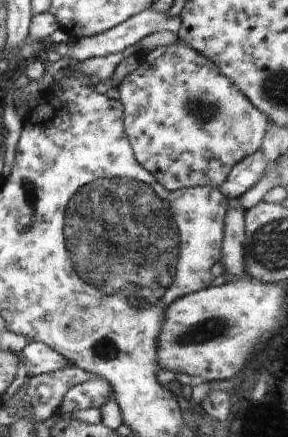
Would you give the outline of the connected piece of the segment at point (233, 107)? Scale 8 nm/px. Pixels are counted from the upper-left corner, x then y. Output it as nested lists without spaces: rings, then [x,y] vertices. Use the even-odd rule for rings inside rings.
[[[180,40],[146,52],[144,61],[123,78],[118,89],[124,109],[124,131],[134,159],[171,192],[198,186],[219,188],[234,165],[261,148],[270,124],[268,117],[258,111],[228,77],[220,73],[218,65]]]

